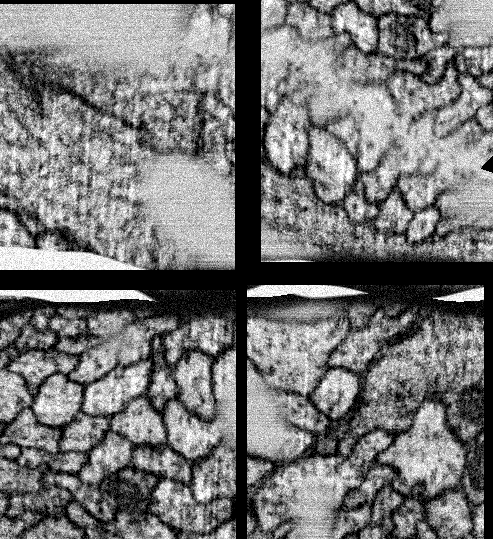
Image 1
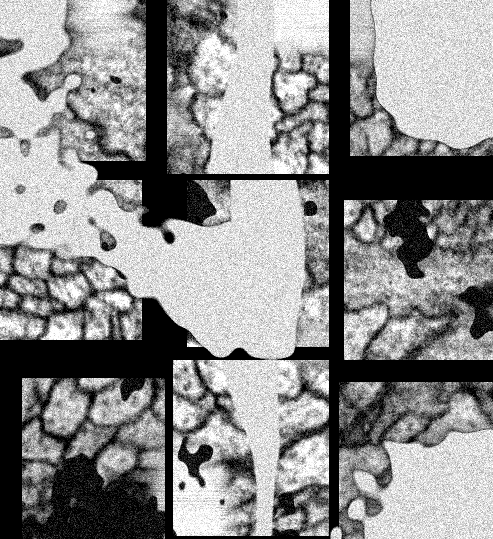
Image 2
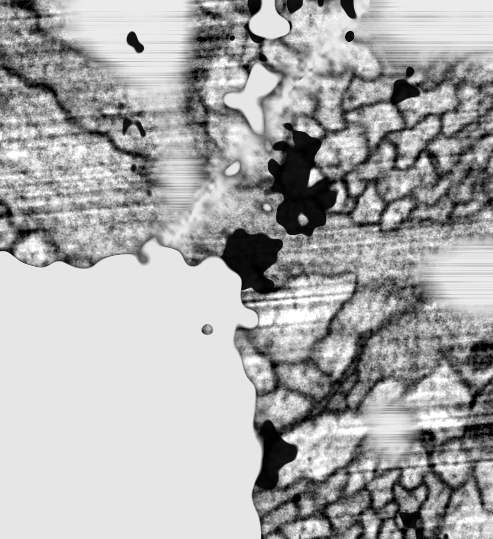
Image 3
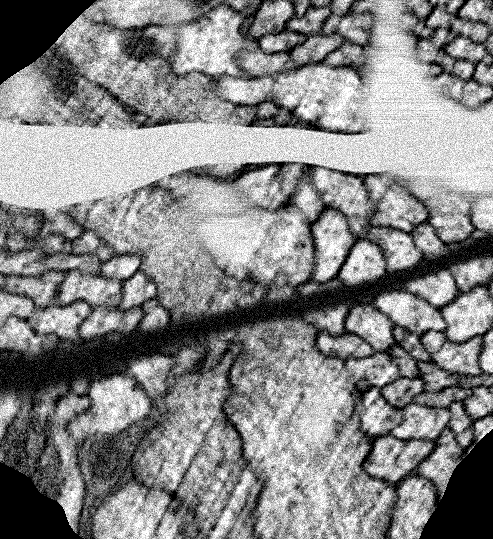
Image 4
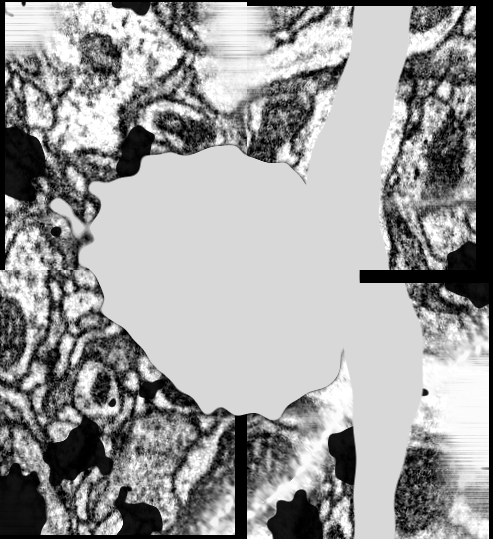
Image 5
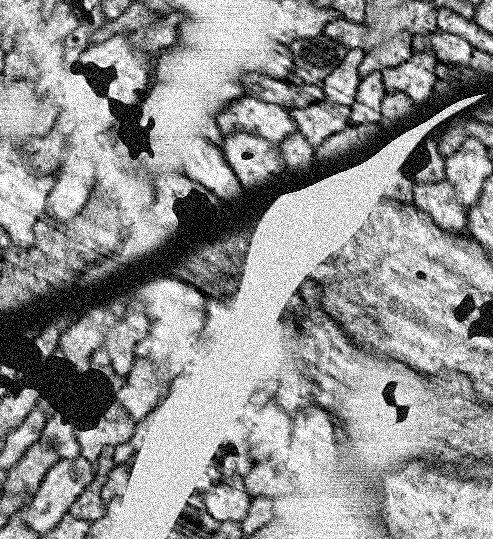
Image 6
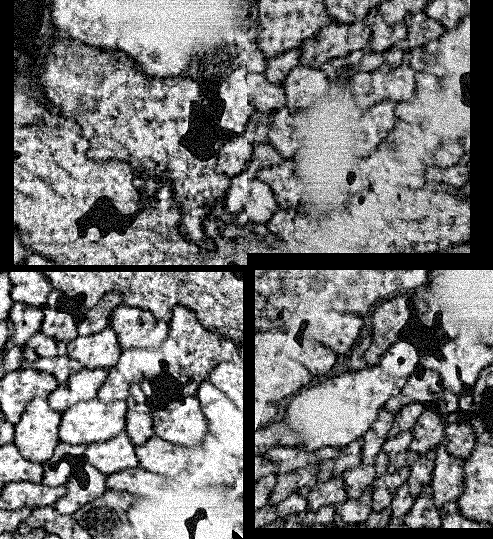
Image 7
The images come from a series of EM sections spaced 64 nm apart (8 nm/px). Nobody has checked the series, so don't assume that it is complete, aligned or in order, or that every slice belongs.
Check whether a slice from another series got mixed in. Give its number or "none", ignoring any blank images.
5

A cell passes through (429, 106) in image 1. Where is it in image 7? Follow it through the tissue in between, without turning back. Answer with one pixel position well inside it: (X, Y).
(368, 89)

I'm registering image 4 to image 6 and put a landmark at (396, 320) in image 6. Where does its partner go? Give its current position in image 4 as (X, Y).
(267, 413)

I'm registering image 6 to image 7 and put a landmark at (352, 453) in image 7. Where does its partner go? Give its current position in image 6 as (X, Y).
(73, 47)

